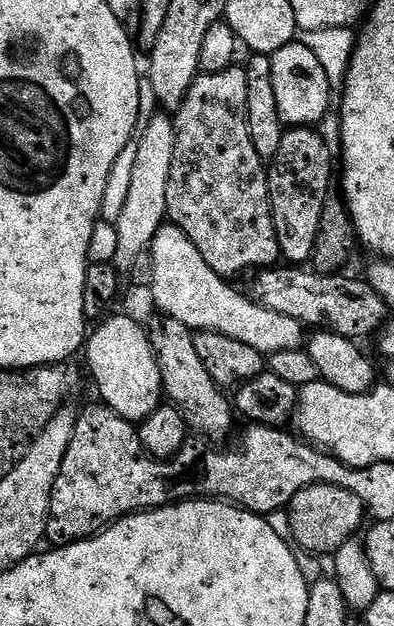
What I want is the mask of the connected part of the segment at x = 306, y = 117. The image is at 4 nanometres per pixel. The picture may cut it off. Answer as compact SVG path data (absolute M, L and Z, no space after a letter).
M295 40L287 47L271 54L271 84L275 86L275 103L279 103L279 115L289 127L317 127L329 113L329 100L334 100L335 91L327 83L327 74L319 59L307 47Z

